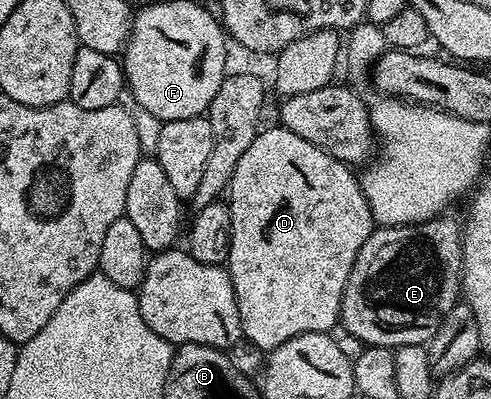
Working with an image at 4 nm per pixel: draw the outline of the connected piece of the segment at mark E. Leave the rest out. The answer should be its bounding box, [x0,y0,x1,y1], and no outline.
[339,212,464,346]

